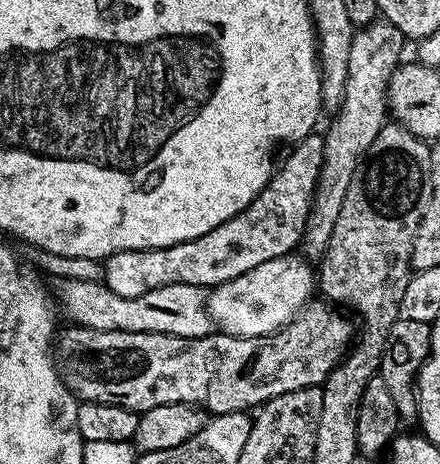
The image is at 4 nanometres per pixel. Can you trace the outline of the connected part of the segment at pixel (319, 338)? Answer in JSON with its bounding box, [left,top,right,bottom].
[54,301,354,416]

